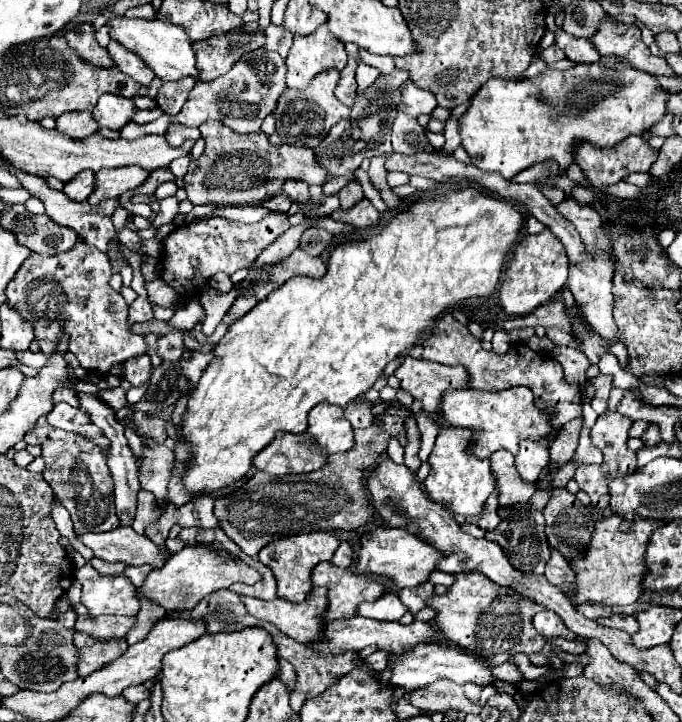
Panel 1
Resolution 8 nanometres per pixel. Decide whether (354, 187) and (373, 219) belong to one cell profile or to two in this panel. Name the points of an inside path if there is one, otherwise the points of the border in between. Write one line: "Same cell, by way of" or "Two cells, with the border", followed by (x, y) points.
Two cells, with the border (339, 209), (347, 211), (348, 209), (354, 208), (362, 199), (364, 199)

